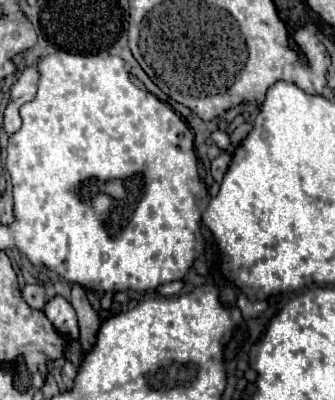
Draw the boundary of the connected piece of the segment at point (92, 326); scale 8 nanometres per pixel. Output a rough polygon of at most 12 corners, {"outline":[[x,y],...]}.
{"outline":[[72,286],[70,304],[78,314],[84,352],[94,346],[100,318],[84,288]]}

